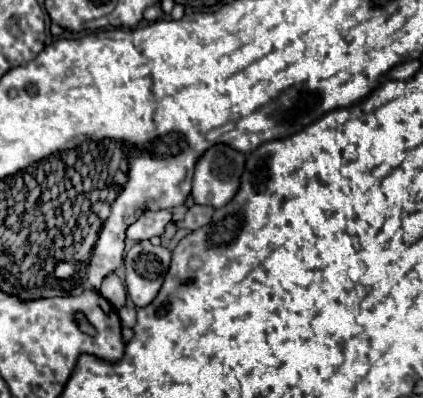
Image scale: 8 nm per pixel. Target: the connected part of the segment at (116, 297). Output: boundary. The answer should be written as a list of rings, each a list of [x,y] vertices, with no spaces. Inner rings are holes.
[[[110,274],[110,276],[102,282],[100,294],[102,294],[116,310],[124,308],[124,304],[126,304],[126,290],[124,290],[124,286],[122,286],[122,282],[120,282],[120,278],[118,278],[116,274]]]

